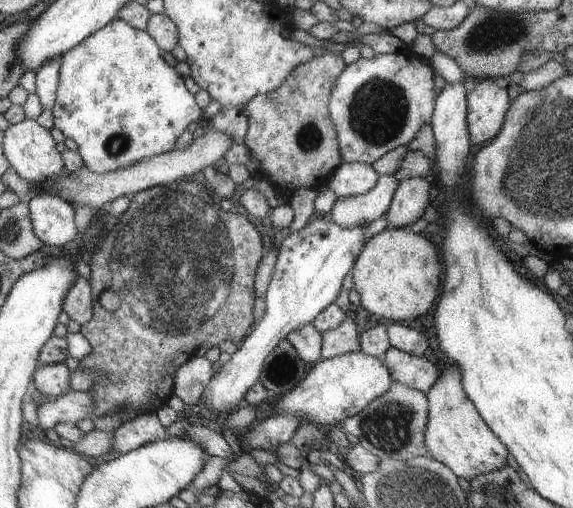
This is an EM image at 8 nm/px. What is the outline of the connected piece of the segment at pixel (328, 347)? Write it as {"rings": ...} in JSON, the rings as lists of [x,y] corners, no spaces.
{"rings":[[[352,316],[344,318],[344,322],[336,330],[322,334],[322,352],[320,352],[322,360],[330,360],[342,354],[352,354],[358,350],[360,350],[360,336],[356,332]]]}

